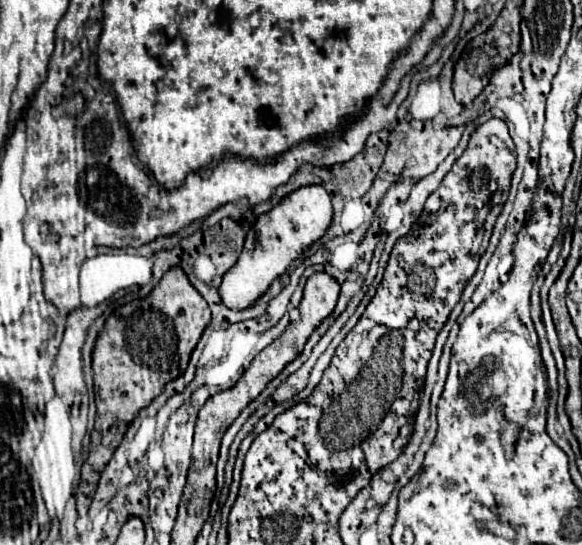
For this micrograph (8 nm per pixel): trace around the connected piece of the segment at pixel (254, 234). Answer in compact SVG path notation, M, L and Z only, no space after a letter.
M304 186L290 196L286 196L268 214L258 216L254 228L246 238L246 246L218 288L222 302L232 310L244 310L256 304L256 300L268 292L270 284L280 278L294 260L302 256L314 242L318 242L332 224L334 208L324 186Z

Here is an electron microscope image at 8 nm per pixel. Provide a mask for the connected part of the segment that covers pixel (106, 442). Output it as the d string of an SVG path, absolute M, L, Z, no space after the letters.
M182 268L168 270L160 284L142 302L122 306L106 320L104 332L98 336L92 354L98 416L92 430L90 456L82 466L82 482L76 492L80 516L88 514L100 474L114 456L114 450L122 442L130 422L142 408L148 408L150 402L162 394L168 382L186 372L190 354L208 324L210 308L188 282Z

